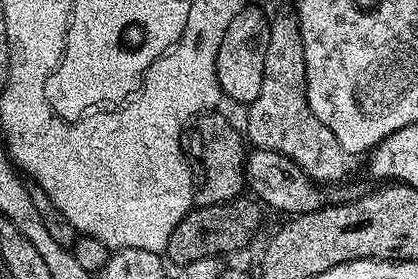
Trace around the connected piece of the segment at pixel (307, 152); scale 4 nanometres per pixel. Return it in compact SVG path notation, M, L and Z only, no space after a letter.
M284 17L272 21L262 91L258 91L258 99L254 99L246 109L246 137L249 142L253 141L251 144L257 149L278 151L294 159L294 163L298 163L298 167L302 167L302 171L313 181L336 183L347 178L344 176L348 173L350 157L336 136L308 109L308 103L304 100L304 44L300 41L299 28L289 18L288 21Z

